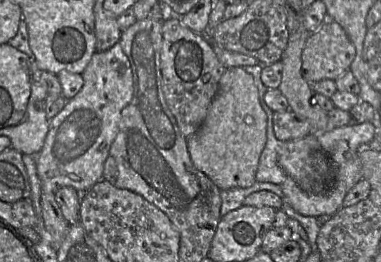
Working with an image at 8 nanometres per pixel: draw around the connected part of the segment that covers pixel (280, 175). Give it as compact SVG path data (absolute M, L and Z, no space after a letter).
M254 78L254 81L258 89L260 104L267 115L267 141L260 155L256 171L256 182L281 185L287 178L286 173L278 163L278 151L280 147L283 147L284 141L280 141L275 137L272 110L264 101L265 89L261 78Z

